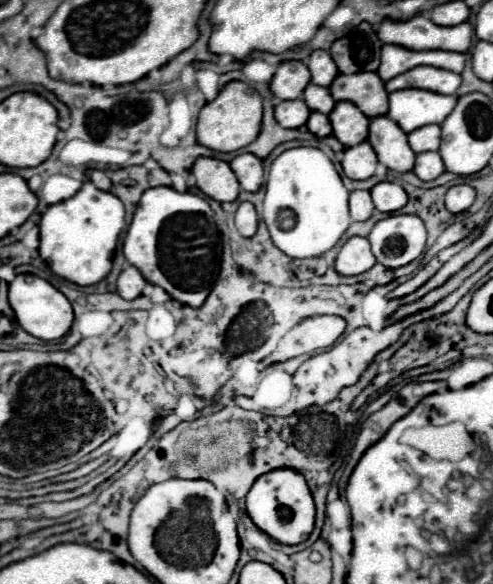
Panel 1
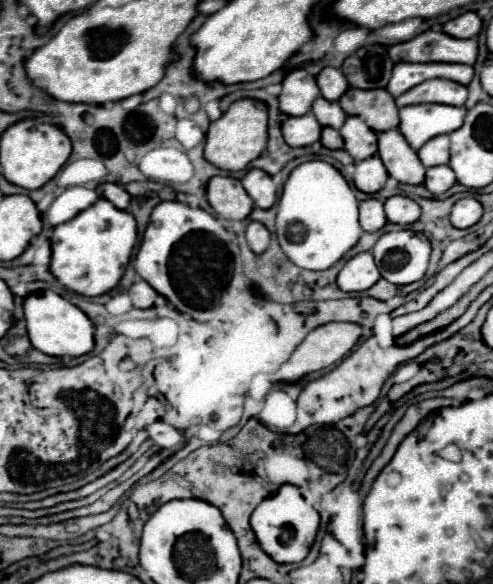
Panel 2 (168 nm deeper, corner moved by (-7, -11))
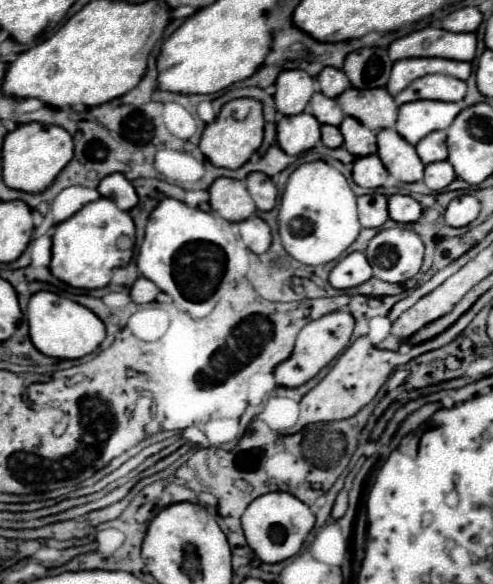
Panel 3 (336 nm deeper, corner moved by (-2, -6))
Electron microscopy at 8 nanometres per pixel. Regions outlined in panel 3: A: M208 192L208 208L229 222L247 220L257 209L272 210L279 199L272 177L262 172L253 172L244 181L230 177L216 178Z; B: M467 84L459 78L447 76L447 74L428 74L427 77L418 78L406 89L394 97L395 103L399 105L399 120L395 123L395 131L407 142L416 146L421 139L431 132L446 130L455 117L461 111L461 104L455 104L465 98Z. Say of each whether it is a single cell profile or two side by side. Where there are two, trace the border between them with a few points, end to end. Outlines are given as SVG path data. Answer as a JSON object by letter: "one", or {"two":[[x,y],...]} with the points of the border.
{"A":{"two":[[244,180],[244,186],[257,208]]},"B":{"two":[[454,102],[419,99],[403,103],[399,107]]}}

